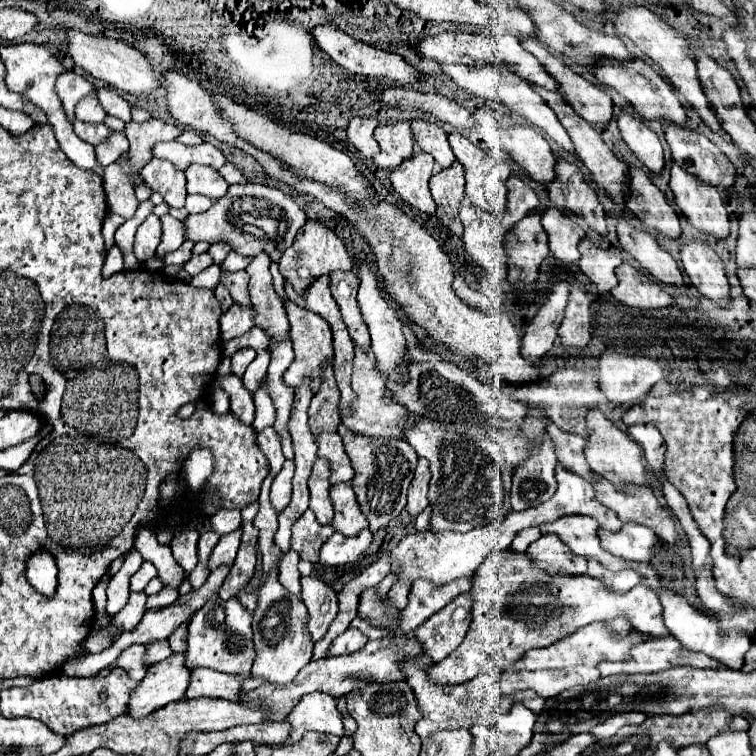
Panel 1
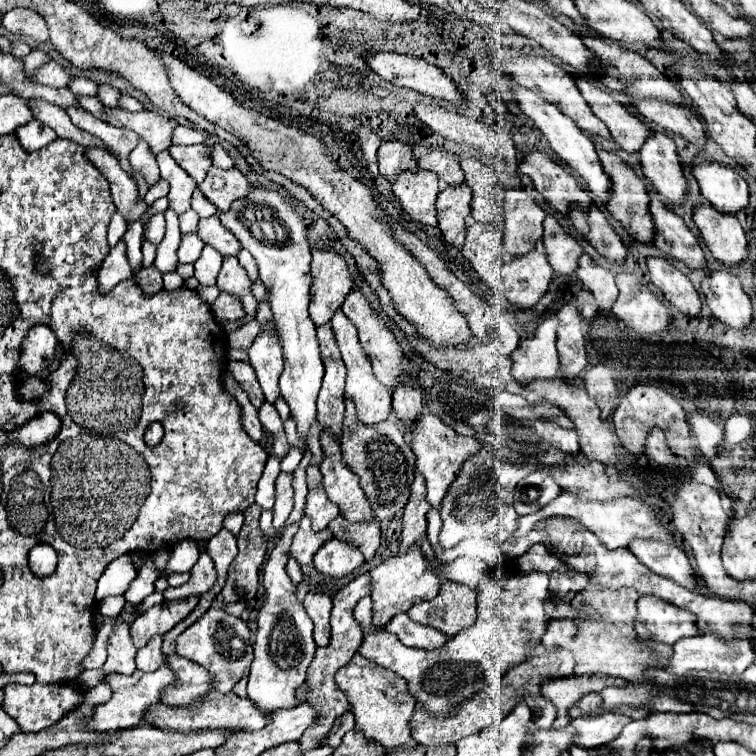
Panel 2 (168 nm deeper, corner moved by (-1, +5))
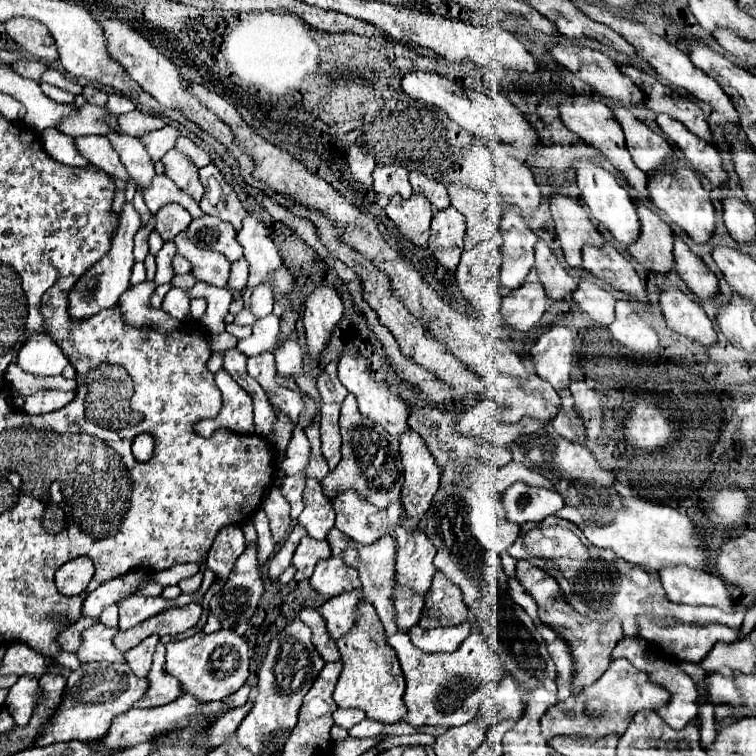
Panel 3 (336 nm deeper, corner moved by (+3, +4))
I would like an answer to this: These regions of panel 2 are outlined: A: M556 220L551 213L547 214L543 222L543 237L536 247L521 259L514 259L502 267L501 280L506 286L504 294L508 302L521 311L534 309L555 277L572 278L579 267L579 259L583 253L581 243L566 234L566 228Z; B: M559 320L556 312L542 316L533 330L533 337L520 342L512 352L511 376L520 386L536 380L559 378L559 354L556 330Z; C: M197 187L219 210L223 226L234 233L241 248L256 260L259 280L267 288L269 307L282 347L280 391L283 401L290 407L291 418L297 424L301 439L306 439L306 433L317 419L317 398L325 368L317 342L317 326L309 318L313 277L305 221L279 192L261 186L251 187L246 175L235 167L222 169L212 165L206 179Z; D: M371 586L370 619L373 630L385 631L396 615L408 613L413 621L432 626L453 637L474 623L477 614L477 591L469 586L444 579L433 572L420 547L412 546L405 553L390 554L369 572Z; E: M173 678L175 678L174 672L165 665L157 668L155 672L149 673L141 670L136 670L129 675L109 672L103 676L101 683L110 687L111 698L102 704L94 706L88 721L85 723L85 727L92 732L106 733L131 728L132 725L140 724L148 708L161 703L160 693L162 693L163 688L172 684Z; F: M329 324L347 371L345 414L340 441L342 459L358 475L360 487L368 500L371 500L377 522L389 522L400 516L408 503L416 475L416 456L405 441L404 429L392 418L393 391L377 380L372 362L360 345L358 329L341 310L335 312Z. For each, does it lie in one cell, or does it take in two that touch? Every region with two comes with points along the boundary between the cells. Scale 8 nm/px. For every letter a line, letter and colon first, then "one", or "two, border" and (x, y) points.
A: two, border (540, 242), (547, 263), (555, 276)
B: one
C: two, border (251, 187), (244, 197), (237, 199), (227, 211), (219, 212)
D: two, border (444, 579), (434, 597), (416, 602), (407, 612)
E: one
F: two, border (345, 399), (349, 398), (353, 402), (356, 416), (363, 423), (378, 423), (391, 418)

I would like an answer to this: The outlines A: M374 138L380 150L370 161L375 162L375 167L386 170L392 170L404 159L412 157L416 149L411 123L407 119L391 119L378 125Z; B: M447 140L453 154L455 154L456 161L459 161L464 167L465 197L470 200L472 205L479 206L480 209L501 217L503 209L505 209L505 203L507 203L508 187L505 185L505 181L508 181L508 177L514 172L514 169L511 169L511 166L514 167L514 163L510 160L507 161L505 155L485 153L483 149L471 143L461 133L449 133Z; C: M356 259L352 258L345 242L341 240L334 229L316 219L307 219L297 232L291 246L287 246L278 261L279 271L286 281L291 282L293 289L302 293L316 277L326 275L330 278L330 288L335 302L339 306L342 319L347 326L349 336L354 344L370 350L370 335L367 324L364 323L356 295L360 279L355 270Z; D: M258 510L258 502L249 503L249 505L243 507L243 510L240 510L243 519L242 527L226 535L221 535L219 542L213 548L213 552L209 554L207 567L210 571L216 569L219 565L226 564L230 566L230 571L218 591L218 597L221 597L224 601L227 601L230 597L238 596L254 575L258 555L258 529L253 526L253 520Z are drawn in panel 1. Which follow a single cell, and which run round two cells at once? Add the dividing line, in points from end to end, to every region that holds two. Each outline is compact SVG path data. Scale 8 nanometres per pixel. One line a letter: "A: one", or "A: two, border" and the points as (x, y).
A: one
B: one
C: two, border (354, 269), (333, 270), (327, 275)
D: two, border (241, 527), (242, 533), (236, 555), (230, 566)

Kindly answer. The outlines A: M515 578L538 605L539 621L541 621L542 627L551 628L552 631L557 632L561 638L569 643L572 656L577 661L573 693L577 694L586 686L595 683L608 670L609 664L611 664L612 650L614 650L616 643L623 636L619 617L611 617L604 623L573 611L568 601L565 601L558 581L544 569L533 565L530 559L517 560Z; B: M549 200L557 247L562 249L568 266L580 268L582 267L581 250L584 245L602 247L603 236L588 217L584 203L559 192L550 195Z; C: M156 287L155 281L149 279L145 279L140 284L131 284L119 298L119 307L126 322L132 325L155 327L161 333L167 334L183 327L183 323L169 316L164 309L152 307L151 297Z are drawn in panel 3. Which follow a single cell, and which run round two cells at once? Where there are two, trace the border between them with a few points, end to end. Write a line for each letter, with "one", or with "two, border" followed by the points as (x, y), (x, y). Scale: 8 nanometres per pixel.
A: one
B: one
C: one

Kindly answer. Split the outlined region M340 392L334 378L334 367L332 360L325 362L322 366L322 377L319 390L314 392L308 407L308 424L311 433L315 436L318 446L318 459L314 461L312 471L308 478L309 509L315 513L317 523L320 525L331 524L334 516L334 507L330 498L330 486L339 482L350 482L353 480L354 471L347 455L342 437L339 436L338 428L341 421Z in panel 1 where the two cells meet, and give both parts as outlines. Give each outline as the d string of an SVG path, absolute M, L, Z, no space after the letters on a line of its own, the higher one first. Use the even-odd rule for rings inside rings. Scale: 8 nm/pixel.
M332 360L325 362L322 366L322 377L319 390L314 392L311 402L308 407L308 424L311 428L311 433L315 436L317 442L318 457L323 457L331 463L331 478L330 483L336 484L339 482L350 482L353 480L354 471L347 455L342 437L339 436L338 428L341 421L340 410L340 392L334 378L334 367Z
M323 457L314 461L308 478L309 509L315 513L317 523L331 524L334 507L330 498L331 463Z

